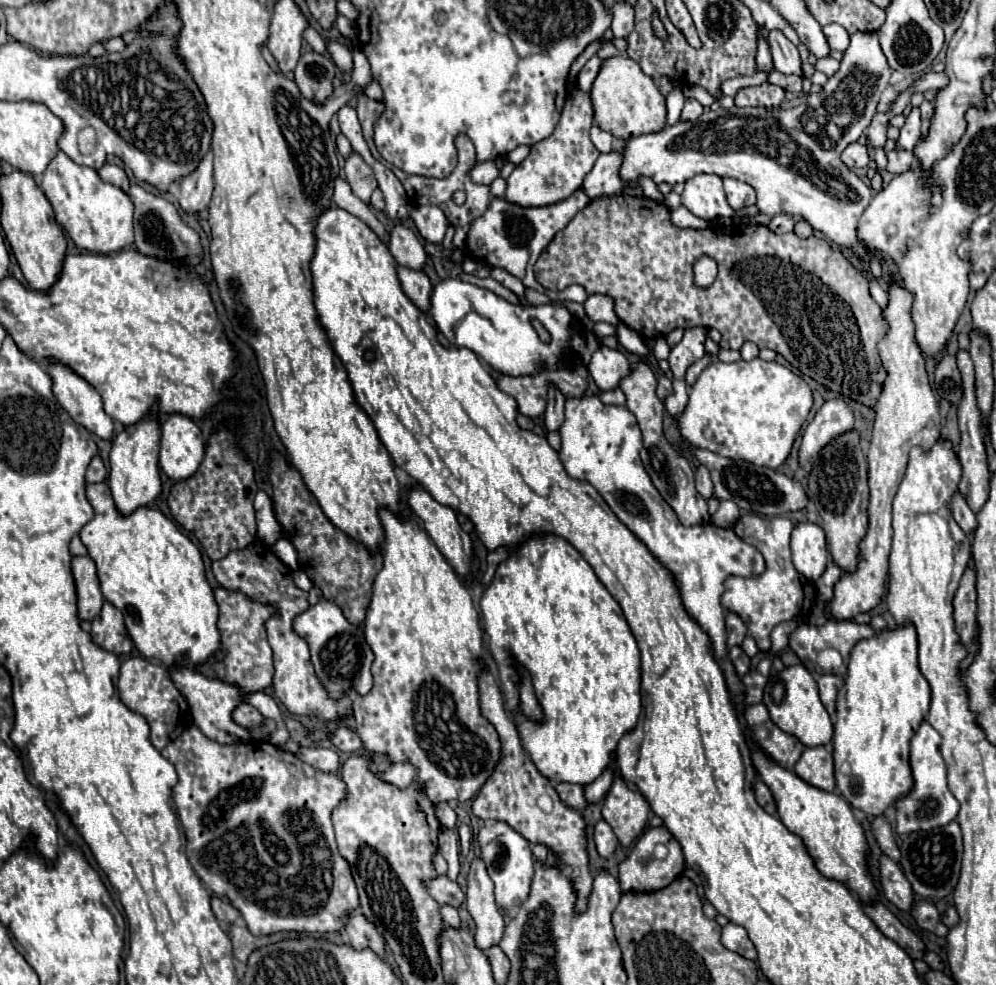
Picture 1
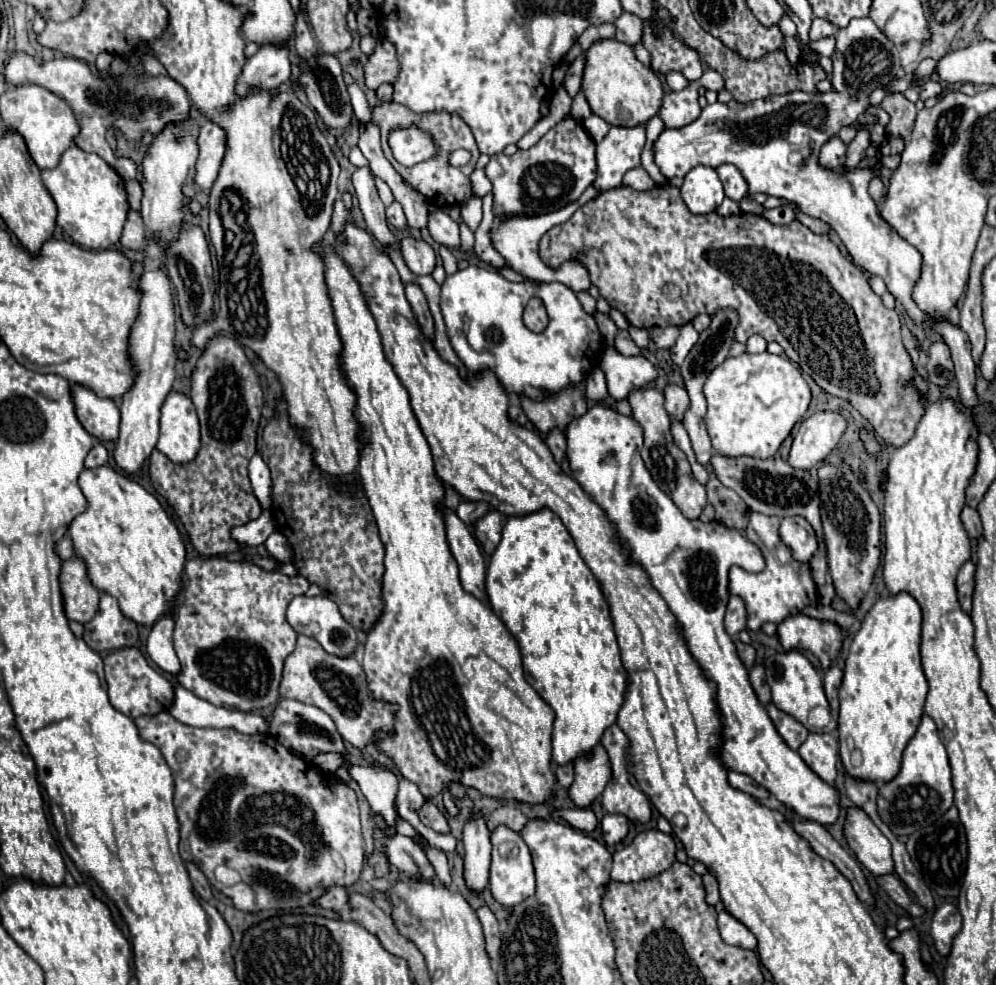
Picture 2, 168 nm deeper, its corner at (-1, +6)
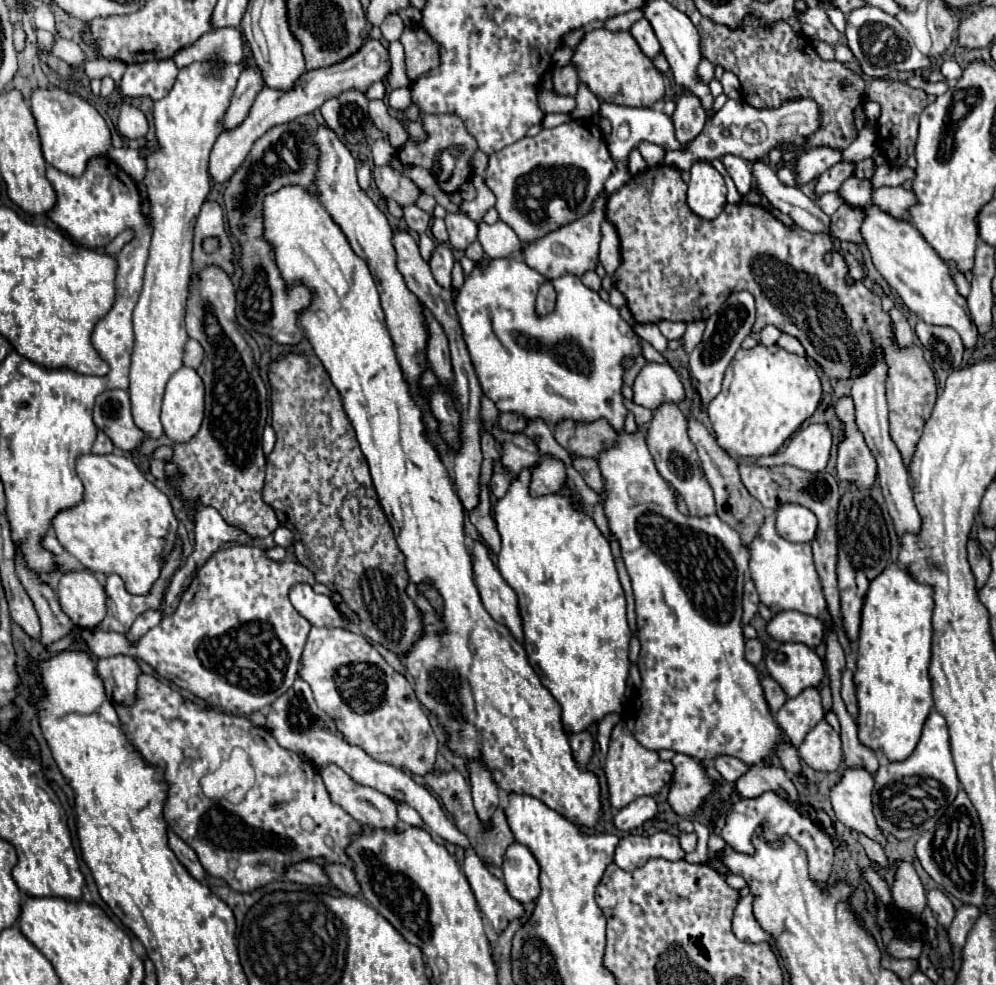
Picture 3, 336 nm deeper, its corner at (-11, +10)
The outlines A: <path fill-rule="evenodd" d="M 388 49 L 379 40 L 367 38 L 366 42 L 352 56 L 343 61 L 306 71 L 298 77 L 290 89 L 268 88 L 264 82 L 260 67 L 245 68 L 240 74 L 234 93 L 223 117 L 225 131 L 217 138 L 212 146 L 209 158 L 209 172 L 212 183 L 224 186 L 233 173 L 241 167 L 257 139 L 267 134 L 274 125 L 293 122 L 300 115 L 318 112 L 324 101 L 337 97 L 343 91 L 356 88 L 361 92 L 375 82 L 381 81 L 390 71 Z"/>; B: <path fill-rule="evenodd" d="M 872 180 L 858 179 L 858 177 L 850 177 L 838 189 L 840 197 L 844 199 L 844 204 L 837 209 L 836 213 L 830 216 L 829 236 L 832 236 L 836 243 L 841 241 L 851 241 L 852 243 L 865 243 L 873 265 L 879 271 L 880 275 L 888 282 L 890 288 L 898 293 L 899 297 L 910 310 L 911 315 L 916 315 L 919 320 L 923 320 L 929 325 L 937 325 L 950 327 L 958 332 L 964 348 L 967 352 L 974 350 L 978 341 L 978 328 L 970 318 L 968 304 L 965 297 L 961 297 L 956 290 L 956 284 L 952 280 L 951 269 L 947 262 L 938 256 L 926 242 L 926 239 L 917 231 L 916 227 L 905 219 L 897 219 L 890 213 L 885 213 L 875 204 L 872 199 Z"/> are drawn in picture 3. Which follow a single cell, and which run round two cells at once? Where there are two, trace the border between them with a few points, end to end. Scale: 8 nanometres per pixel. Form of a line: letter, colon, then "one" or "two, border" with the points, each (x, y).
A: two, border (266, 86), (255, 96), (244, 120), (234, 128), (225, 131)
B: two, border (844, 204), (851, 205), (863, 215), (859, 226), (859, 233), (863, 242)

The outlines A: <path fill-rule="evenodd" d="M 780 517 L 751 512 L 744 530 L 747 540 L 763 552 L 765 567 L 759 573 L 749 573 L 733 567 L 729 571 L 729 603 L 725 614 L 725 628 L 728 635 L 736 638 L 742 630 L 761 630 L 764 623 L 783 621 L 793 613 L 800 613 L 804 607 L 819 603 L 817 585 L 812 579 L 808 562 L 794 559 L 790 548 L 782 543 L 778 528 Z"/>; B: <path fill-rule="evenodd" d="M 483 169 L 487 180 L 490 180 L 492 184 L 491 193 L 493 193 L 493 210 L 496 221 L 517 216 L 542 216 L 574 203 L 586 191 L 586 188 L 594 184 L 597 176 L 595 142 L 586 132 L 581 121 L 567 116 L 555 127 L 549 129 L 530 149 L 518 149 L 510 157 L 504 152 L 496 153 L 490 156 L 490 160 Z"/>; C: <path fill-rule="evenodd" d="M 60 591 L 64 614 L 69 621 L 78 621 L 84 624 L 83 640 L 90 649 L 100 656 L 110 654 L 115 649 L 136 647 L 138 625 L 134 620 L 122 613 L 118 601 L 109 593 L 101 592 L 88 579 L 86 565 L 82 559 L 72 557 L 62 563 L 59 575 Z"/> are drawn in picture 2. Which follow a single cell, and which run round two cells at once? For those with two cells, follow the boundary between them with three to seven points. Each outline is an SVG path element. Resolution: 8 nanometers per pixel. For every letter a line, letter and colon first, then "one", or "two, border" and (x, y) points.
A: two, border (731, 595), (737, 594), (744, 603), (747, 629)
B: one
C: two, border (100, 591), (98, 593), (97, 611), (84, 624)

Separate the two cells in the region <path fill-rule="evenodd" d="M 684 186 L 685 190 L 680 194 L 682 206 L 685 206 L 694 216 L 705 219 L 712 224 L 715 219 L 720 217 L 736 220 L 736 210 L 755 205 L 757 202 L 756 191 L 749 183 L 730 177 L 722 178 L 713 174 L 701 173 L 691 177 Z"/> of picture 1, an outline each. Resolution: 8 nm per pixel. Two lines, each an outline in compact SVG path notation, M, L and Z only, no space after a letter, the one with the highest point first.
M701 173L685 182L685 190L680 194L682 206L694 216L714 223L720 217L736 220L736 210L729 206L723 187L723 178Z
M725 177L723 178L723 187L729 206L734 210L755 205L757 202L755 189L745 181Z

